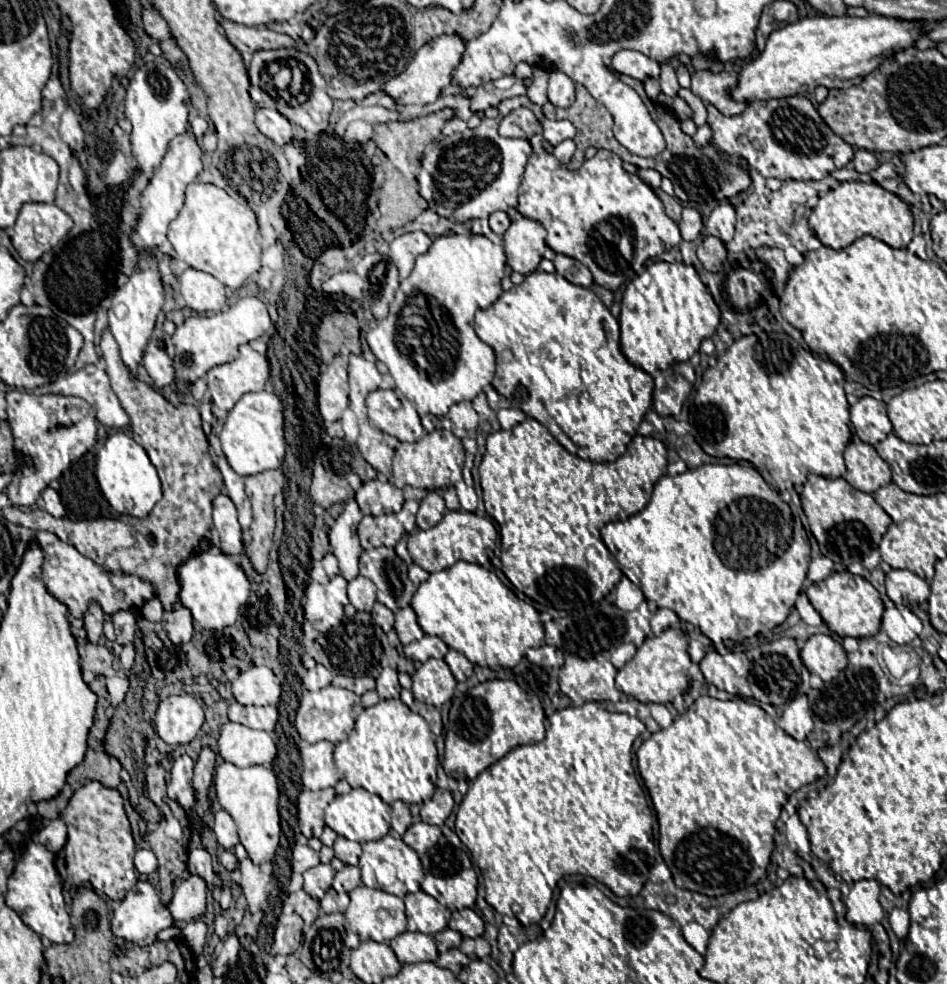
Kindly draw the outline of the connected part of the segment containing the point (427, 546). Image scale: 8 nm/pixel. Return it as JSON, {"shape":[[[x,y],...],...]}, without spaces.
{"shape":[[[448,510],[436,526],[428,530],[416,530],[414,534],[410,534],[408,552],[414,564],[424,568],[426,572],[438,572],[438,570],[450,568],[458,560],[474,562],[492,570],[492,556],[496,550],[496,540],[498,540],[498,534],[490,520],[480,518],[474,512],[466,512],[466,510]]]}

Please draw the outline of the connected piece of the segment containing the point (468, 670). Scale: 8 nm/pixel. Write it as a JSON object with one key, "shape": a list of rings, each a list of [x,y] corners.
{"shape":[[[450,650],[450,652],[444,656],[444,660],[446,660],[446,664],[450,666],[450,670],[452,670],[452,674],[454,674],[454,678],[456,678],[458,682],[464,682],[464,680],[472,674],[472,664],[470,664],[470,660],[468,660],[462,652]]]}

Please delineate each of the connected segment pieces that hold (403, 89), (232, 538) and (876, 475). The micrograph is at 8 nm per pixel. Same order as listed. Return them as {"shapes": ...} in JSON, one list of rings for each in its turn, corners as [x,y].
{"shapes":[[[[438,36],[434,40],[430,40],[428,44],[424,44],[414,60],[406,66],[406,70],[402,74],[398,74],[396,78],[392,78],[388,84],[384,84],[384,92],[388,96],[392,96],[398,104],[430,104],[434,102],[440,92],[450,86],[452,82],[452,70],[458,66],[460,58],[462,58],[462,52],[464,52],[464,40],[460,36]]],[[[218,494],[212,502],[212,520],[214,520],[214,526],[220,534],[220,549],[216,551],[216,548],[212,547],[204,552],[212,552],[212,554],[242,554],[244,546],[242,546],[242,528],[240,528],[240,522],[238,522],[238,516],[236,516],[236,508],[232,504],[232,500],[226,496],[226,494]]],[[[852,438],[844,452],[846,460],[846,482],[862,492],[876,492],[878,488],[892,482],[890,466],[878,456],[878,452],[858,438]]]]}

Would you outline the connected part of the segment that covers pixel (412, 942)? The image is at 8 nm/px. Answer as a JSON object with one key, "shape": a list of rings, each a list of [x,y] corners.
{"shape":[[[402,932],[390,942],[390,946],[402,964],[436,962],[438,958],[434,938],[422,932]]]}

